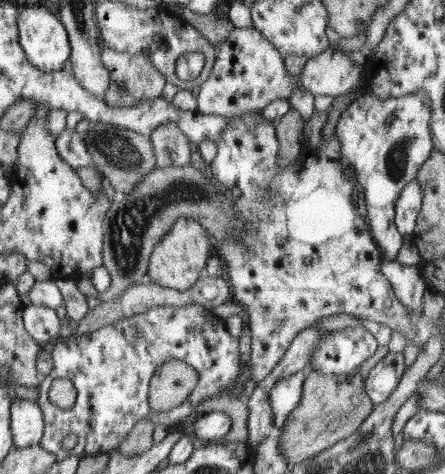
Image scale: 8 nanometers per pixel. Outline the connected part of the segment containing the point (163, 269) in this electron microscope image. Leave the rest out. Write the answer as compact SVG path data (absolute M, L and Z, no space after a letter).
M180 217L176 219L162 240L154 246L147 274L152 283L159 284L164 288L185 291L198 280L200 272L206 266L208 254L210 254L210 240L208 240L206 230L200 226L200 222L194 218Z

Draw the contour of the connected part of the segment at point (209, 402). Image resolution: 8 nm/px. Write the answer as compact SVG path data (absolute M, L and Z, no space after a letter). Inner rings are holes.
M223 394L216 398L206 398L200 409L206 409L209 412L221 411L231 418L231 429L228 434L223 437L226 442L242 442L248 441L248 418L249 407L246 400L240 394Z

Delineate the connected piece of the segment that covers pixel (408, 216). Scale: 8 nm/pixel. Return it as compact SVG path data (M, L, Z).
M418 181L408 183L395 203L395 223L404 237L412 234L421 211L423 188Z

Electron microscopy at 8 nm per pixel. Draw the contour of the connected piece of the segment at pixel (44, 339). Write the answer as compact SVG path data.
M35 304L24 307L24 324L27 325L27 332L31 333L34 340L47 347L58 338L60 321L56 309Z

